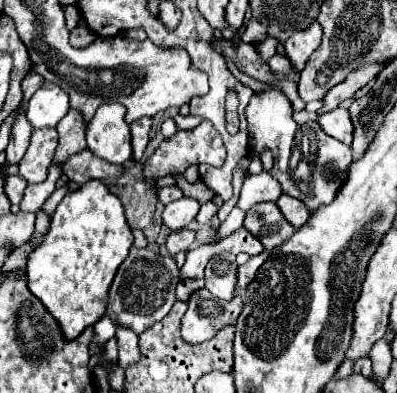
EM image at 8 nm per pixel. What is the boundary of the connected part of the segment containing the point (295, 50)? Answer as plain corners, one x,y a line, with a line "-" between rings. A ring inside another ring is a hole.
313,22
307,30
297,30
293,32
287,42
285,42
285,54
289,58
289,62
293,64
295,70
303,70
309,56
319,48
321,44
321,26
319,22

